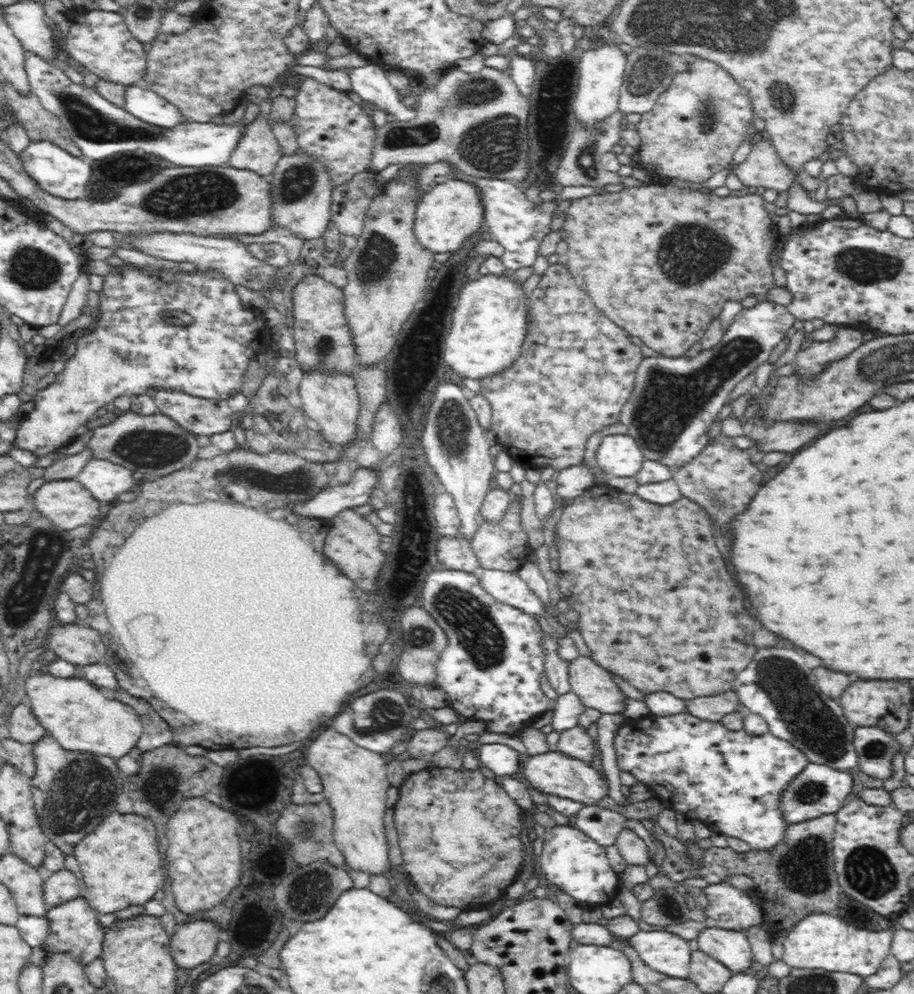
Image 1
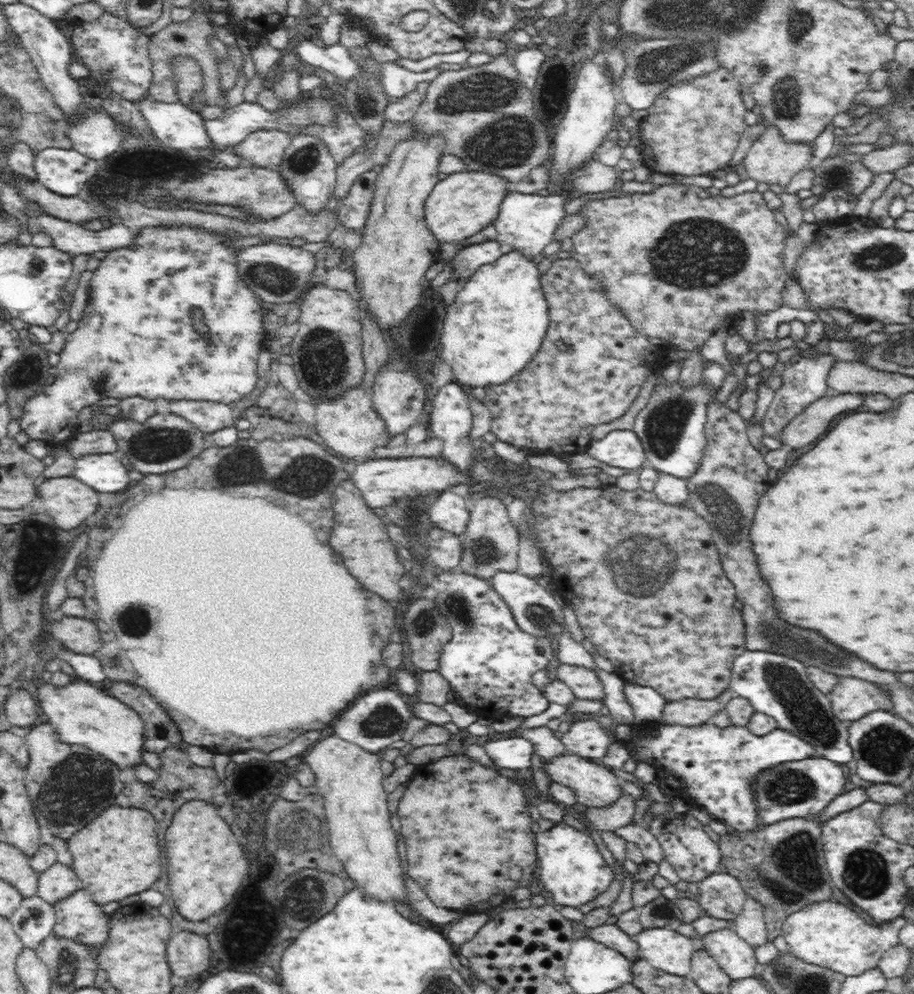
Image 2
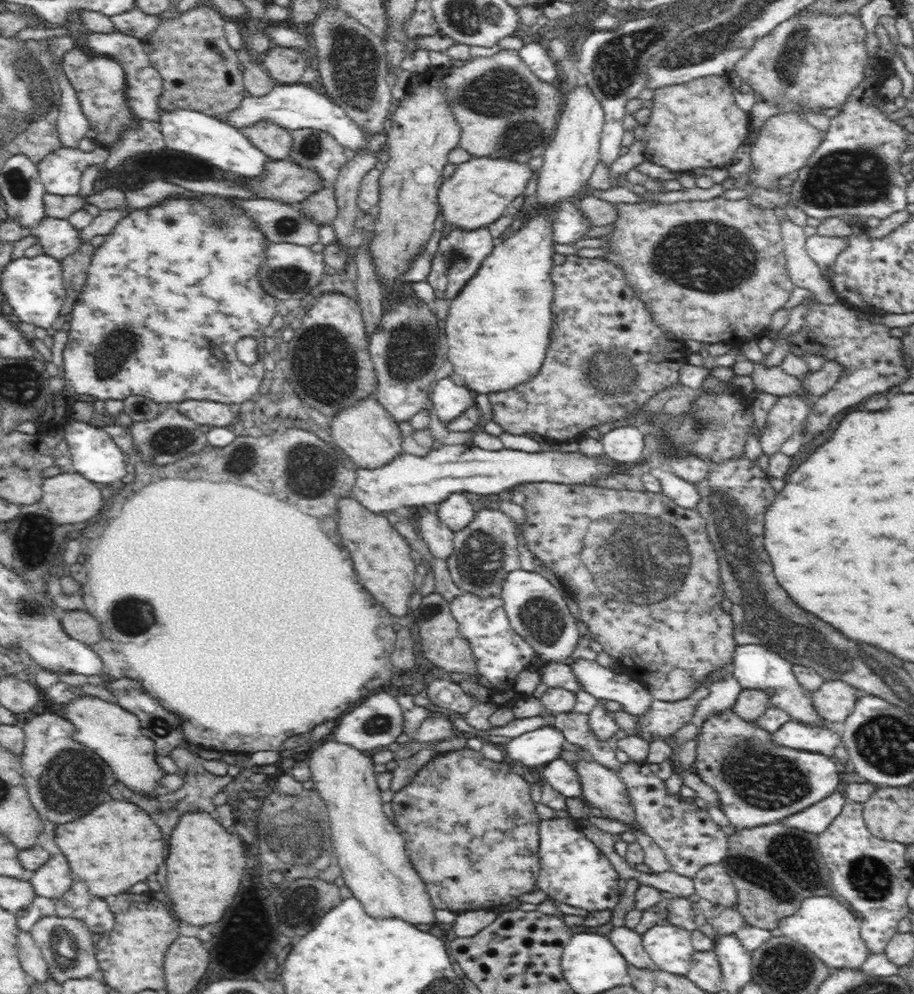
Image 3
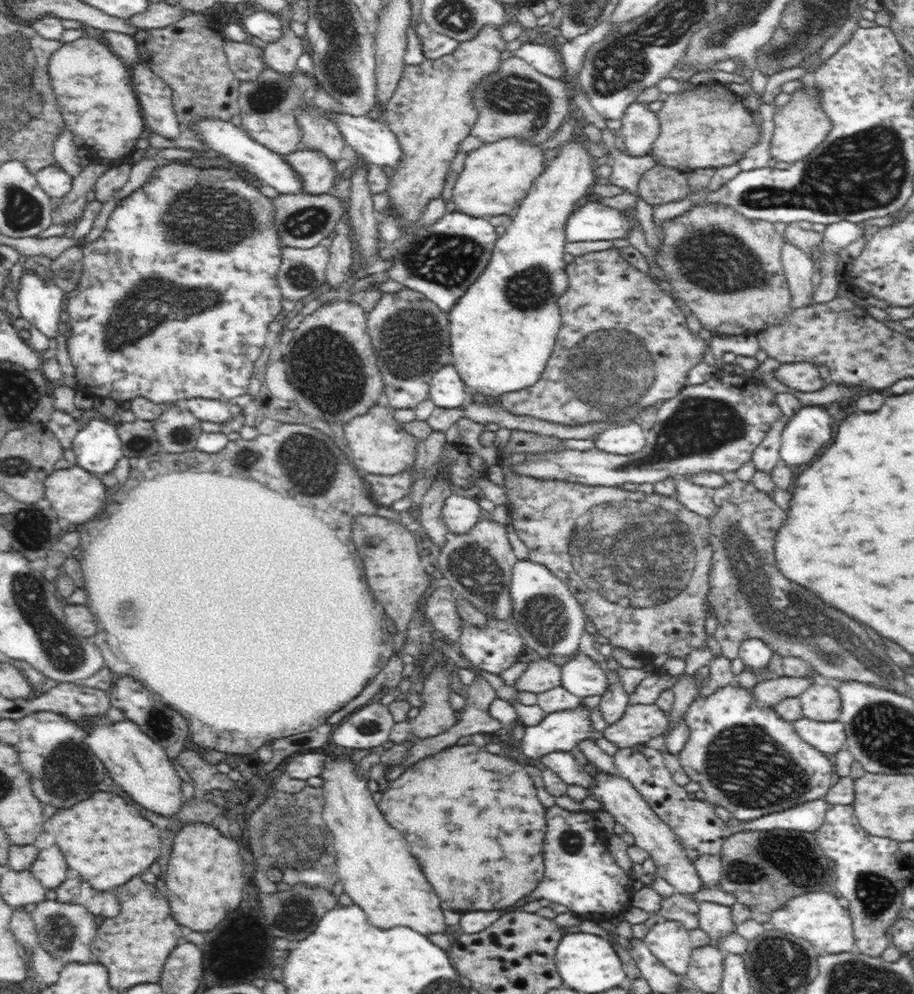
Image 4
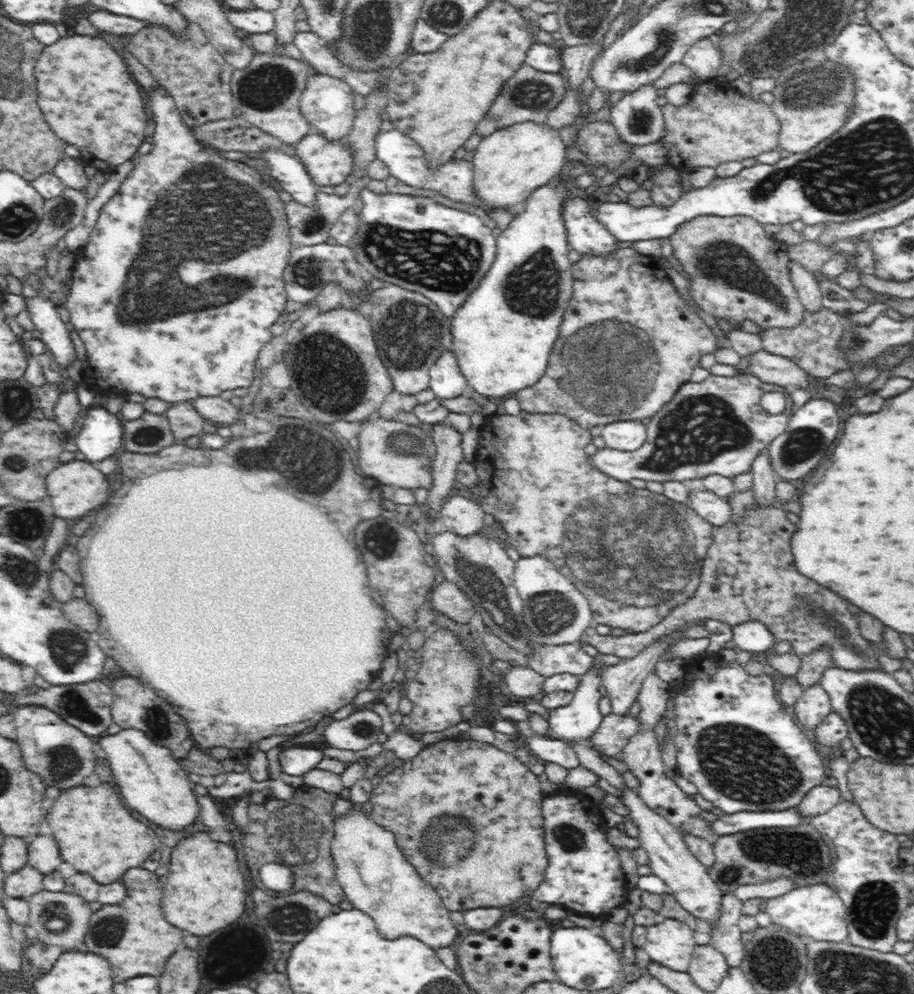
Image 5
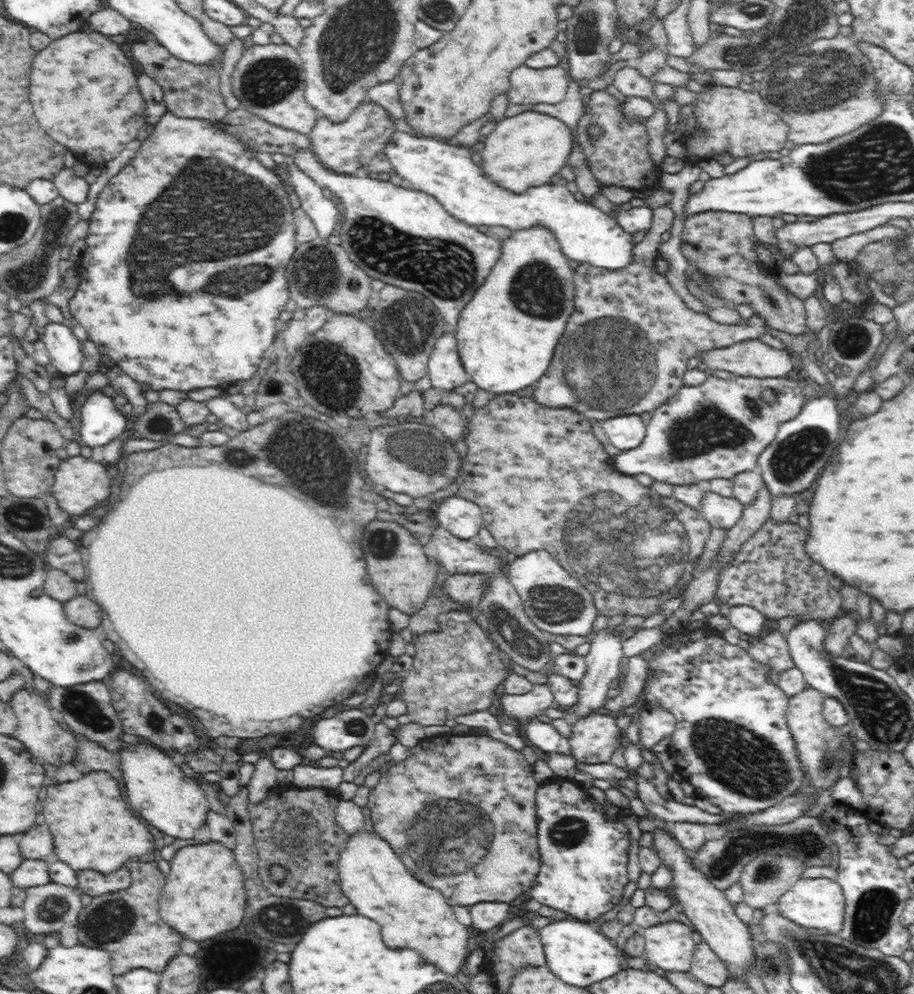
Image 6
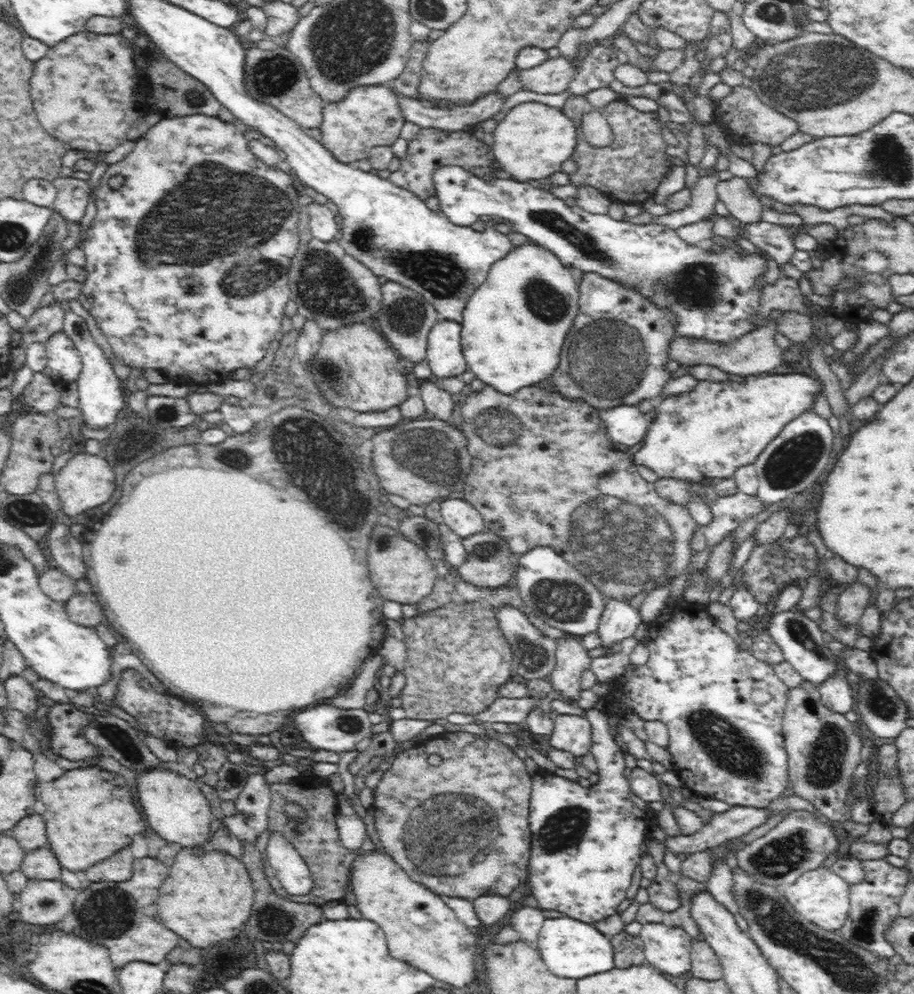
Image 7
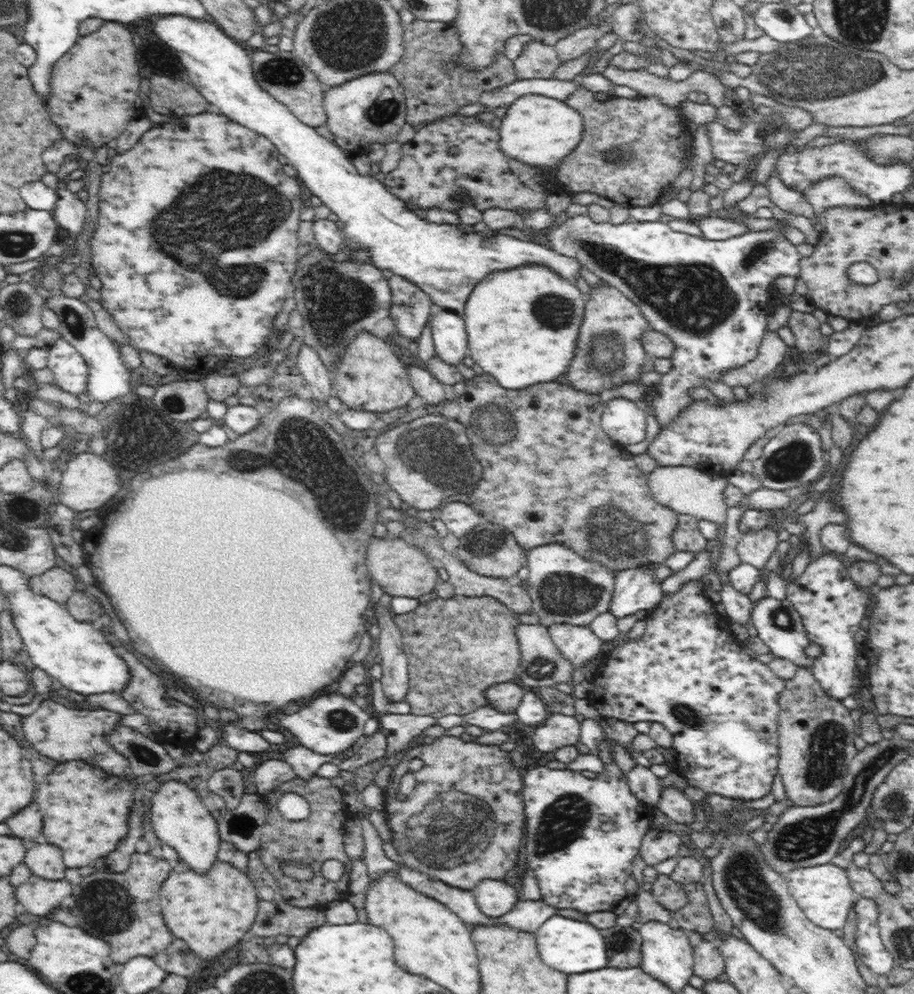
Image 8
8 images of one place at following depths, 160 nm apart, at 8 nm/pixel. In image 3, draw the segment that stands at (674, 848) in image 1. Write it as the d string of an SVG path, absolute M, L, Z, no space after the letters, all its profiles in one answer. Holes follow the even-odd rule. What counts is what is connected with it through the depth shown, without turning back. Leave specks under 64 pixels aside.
M770 823L761 827L736 829L729 836L727 856L724 861L726 873L736 889L734 908L742 913L746 924L764 926L764 922L774 926L774 922L795 914L802 900L828 894L828 866L819 852L817 835L800 829L790 829L782 823Z

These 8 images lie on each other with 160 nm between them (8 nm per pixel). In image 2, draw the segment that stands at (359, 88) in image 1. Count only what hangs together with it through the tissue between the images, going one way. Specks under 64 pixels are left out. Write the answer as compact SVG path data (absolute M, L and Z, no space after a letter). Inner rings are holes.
M302 40L296 50L302 63L313 64L318 70L331 72L337 78L360 76L360 67L350 59L346 47L340 43L317 47L313 40Z

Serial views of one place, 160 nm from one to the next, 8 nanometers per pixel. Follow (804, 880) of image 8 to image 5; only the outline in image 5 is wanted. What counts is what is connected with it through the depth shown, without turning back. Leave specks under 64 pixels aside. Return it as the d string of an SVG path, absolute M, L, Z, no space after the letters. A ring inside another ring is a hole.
M831 883L796 887L787 894L770 898L764 902L765 911L770 915L772 924L779 924L784 930L802 935L804 939L822 940L828 943L841 943L847 939L847 911L838 892Z

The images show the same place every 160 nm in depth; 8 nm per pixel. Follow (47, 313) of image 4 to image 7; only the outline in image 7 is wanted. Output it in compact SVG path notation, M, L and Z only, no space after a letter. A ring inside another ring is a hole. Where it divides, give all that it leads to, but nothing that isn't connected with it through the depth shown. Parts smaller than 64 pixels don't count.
M60 331L59 333L53 334L45 342L45 345L47 350L47 367L50 368L53 373L51 378L56 381L63 380L70 384L72 384L72 382L77 383L83 365L78 349L74 346L70 337Z

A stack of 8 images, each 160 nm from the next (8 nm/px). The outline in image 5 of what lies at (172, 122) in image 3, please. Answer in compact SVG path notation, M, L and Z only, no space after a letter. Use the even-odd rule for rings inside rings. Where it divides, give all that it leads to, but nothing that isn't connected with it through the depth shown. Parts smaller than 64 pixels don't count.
M276 149L263 153L266 164L270 168L270 176L280 184L280 188L289 192L294 201L308 207L315 207L319 190L301 159Z

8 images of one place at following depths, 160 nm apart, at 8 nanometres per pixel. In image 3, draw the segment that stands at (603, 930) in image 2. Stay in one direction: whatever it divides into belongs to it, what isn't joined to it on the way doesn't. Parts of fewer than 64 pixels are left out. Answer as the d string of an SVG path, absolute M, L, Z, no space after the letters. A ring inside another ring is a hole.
M615 927L606 935L610 942L620 951L629 965L641 969L654 969L655 962L645 951L642 937L633 929L628 927Z

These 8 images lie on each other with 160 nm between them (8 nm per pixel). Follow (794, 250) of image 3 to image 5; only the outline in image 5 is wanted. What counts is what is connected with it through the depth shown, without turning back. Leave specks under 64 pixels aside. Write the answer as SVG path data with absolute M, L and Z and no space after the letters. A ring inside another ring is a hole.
M789 261L789 273L805 310L812 313L819 311L823 307L822 293L815 274L794 261Z

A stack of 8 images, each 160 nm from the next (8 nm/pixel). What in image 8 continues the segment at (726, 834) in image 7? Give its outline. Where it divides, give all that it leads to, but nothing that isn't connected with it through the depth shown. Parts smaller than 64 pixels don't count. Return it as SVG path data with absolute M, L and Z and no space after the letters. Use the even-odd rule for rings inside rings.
M651 827L650 832L645 834L639 854L647 866L656 866L664 860L677 857L681 844L681 836L677 832L661 831Z

